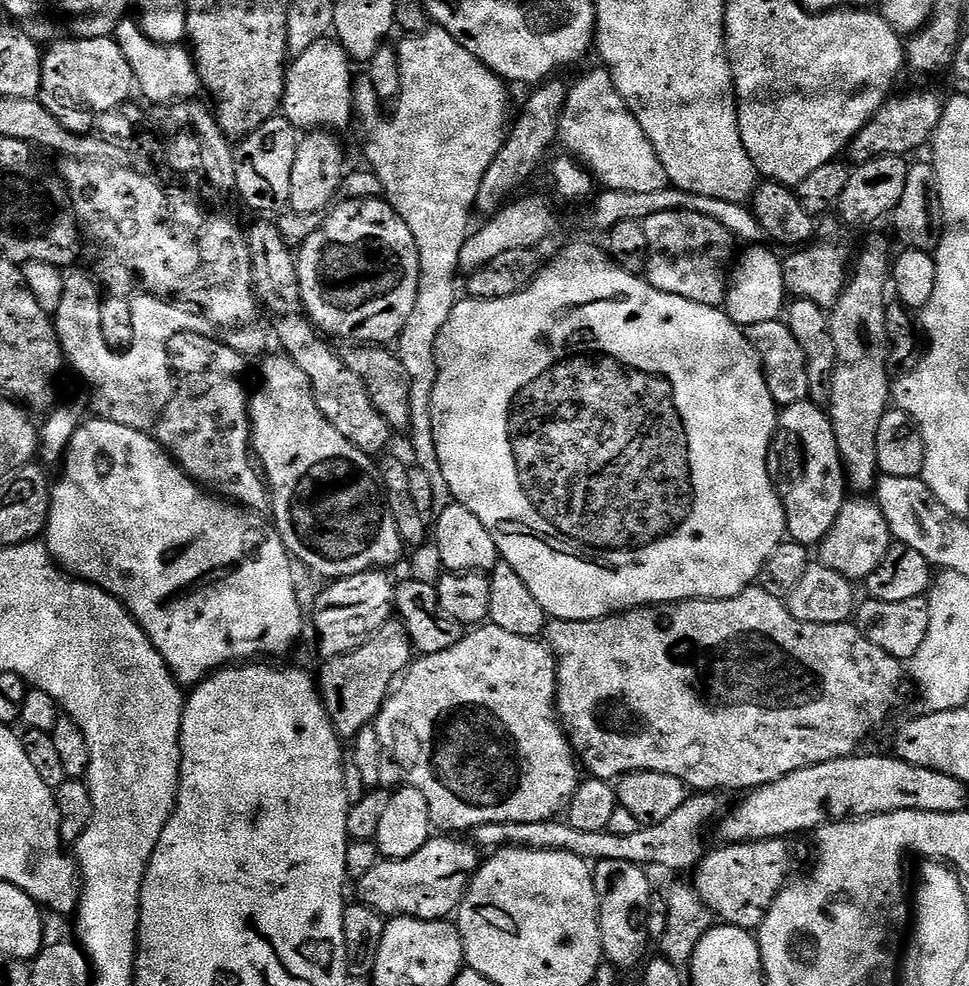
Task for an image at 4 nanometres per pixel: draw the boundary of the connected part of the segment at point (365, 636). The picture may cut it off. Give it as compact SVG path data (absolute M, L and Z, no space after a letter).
M384 570L359 572L331 581L328 589L316 600L316 609L311 609L310 620L316 623L316 636L320 639L321 657L341 656L358 650L394 616L396 588L389 573Z

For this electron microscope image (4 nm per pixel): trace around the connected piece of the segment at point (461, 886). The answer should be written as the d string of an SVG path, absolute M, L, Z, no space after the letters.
M436 834L418 850L418 854L410 854L410 858L381 859L380 865L358 882L359 899L385 918L413 916L442 920L459 909L464 893L481 865L482 852L477 845L452 834Z

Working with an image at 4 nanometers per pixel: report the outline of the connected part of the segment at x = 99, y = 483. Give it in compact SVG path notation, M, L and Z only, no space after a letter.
M99 418L85 419L74 438L68 444L67 453L62 461L64 473L60 481L55 481L52 489L52 505L48 515L46 543L53 560L65 573L87 583L95 584L103 592L109 592L128 608L129 614L139 622L150 642L162 654L166 666L177 681L184 686L195 686L212 675L213 672L239 665L241 662L256 662L261 658L276 658L288 652L296 644L296 639L304 632L306 624L306 608L300 605L300 596L296 593L296 576L292 573L293 557L284 545L283 535L272 524L267 524L260 517L261 513L249 510L235 502L217 498L209 494L201 485L192 480L184 469L168 455L168 451L160 445L155 435L147 431L124 426L118 422L110 422Z

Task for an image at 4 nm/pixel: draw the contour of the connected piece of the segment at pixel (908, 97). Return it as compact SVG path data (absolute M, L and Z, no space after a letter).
M908 92L905 96L893 95L878 110L878 114L848 145L853 165L865 164L879 156L903 156L927 145L936 135L936 127L944 117L945 101L936 92Z

